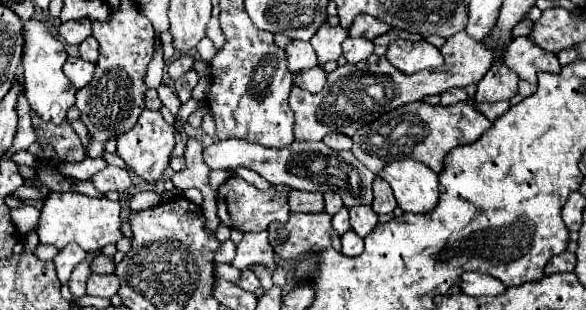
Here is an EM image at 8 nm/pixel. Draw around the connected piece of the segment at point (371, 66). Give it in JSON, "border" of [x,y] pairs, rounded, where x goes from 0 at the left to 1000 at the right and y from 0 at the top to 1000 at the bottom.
{"border":[[[794,100],[770,113],[749,152],[749,165],[759,184],[759,203],[739,229],[715,229],[708,242],[691,242],[691,235],[681,235],[681,223],[671,223],[671,210],[657,184],[633,177],[626,197],[616,197],[606,210],[592,203],[585,216],[575,216],[568,235],[558,242],[558,274],[544,300],[524,300],[517,287],[500,281],[497,306],[493,306],[493,345],[503,371],[503,455],[548,455],[561,429],[585,429],[585,435],[599,442],[599,403],[633,397],[633,390],[647,384],[654,365],[671,358],[671,352],[705,332],[705,326],[718,326],[729,306],[753,306],[773,281],[797,281],[800,268],[814,268],[831,235],[831,223],[841,210],[841,165],[831,145],[811,132],[807,119],[797,119]]]}

